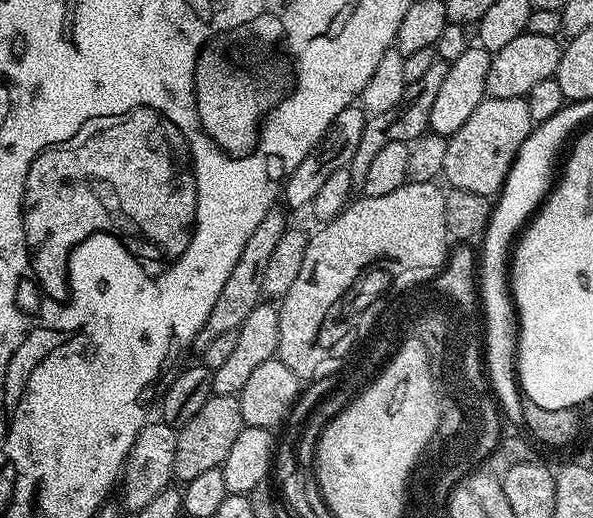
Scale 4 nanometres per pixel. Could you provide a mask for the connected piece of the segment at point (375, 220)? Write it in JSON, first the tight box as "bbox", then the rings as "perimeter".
{"bbox":[276,182,448,381],"perimeter":[[[407,182],[384,197],[358,197],[331,223],[321,224],[323,231],[319,243],[307,242],[300,273],[292,281],[292,289],[282,296],[278,307],[280,337],[276,358],[284,361],[300,381],[310,381],[314,364],[312,344],[314,331],[326,315],[326,307],[342,295],[342,287],[358,275],[362,263],[370,263],[374,255],[394,255],[414,263],[414,273],[434,273],[447,262],[448,236],[444,225],[444,191],[437,182]]]}

